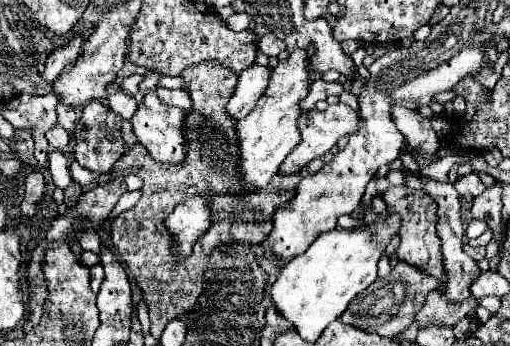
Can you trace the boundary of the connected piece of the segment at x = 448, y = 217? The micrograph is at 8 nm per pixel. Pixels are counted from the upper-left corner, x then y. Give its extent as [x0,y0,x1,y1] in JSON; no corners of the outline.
[423,179,479,303]

